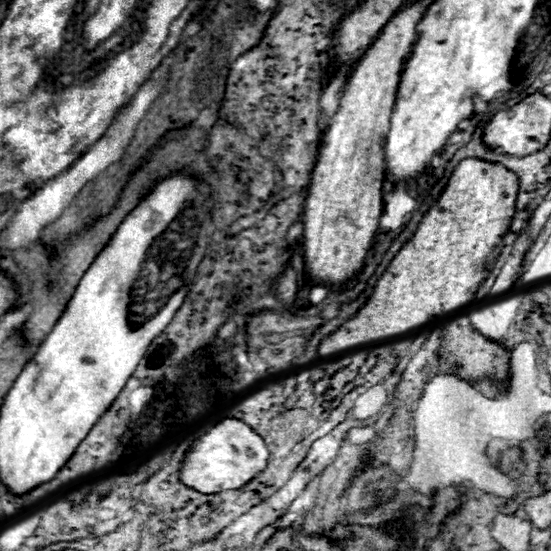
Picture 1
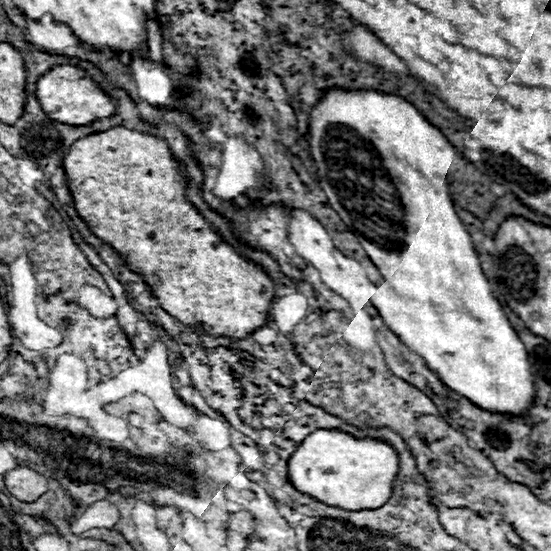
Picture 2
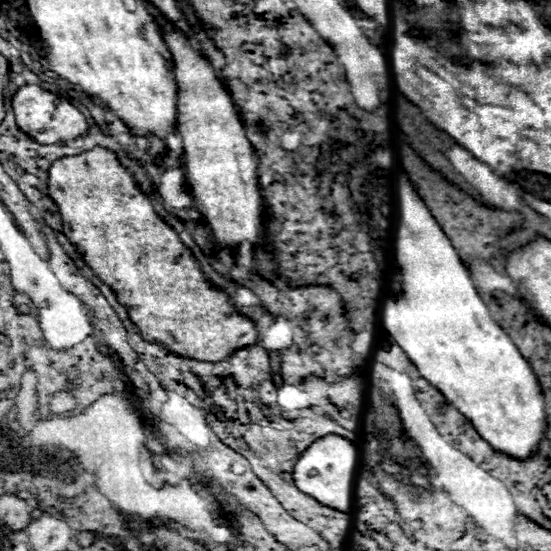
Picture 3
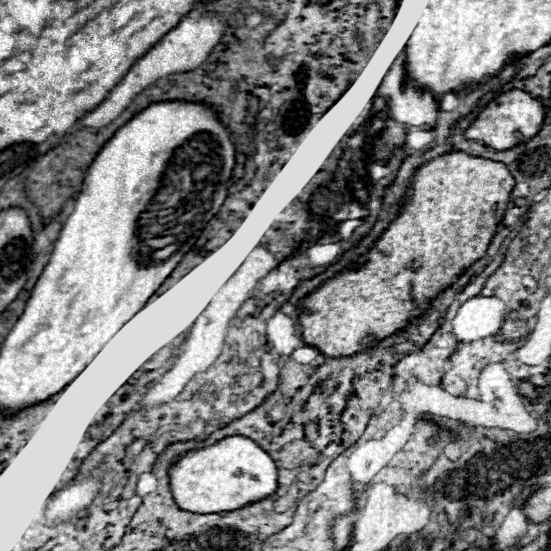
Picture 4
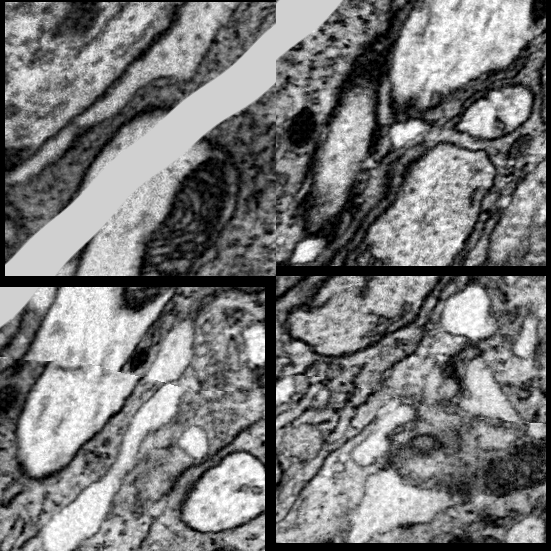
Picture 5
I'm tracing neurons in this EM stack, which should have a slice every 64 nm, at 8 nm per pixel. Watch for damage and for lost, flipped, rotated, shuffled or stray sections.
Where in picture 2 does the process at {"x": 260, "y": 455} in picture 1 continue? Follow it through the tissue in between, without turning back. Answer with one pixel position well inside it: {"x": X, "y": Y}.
{"x": 346, "y": 473}

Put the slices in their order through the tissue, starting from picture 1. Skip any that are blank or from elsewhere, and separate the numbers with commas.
1, 3, 5, 4, 2

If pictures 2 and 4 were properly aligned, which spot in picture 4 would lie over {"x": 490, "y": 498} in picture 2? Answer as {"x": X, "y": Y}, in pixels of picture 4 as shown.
{"x": 71, "y": 502}

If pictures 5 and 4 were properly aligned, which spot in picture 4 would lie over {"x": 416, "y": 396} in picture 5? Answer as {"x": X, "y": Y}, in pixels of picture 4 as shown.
{"x": 433, "y": 403}

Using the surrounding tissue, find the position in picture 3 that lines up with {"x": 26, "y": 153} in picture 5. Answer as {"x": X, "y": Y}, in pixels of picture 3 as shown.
{"x": 489, "y": 163}

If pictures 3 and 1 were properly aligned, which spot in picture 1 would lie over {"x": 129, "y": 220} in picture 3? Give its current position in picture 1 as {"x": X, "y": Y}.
{"x": 435, "y": 234}

